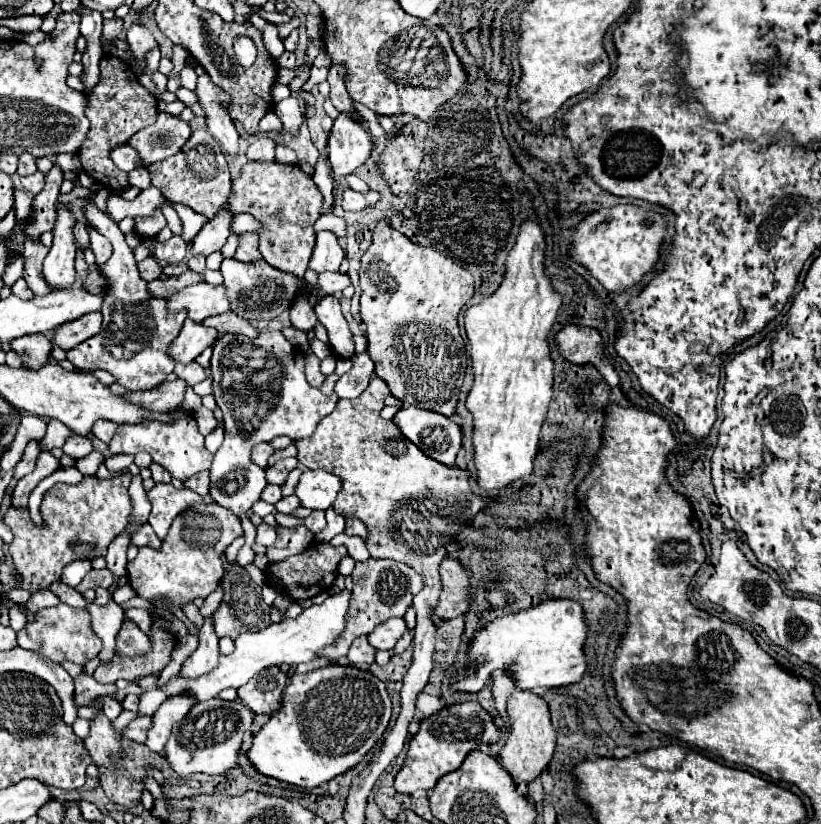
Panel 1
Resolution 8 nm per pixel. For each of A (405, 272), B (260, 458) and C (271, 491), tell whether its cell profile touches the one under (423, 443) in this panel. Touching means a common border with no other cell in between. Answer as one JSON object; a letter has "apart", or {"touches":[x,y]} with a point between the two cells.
{"A":{"touches":[429,410]},"B":"apart","C":"apart"}

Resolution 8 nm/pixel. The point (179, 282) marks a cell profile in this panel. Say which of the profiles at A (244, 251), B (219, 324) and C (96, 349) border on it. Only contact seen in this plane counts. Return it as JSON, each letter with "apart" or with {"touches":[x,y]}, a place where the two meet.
{"A":"apart","B":"apart","C":{"touches":[149,293]}}

